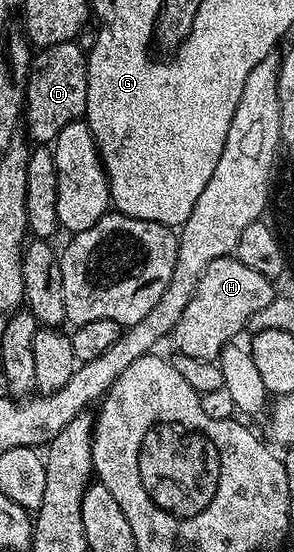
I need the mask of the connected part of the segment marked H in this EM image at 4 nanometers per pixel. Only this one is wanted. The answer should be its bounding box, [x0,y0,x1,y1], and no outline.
[174,255,277,361]

